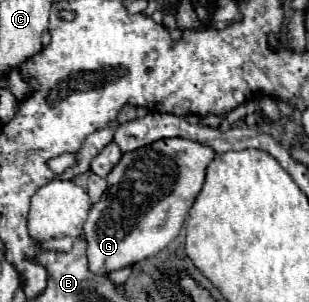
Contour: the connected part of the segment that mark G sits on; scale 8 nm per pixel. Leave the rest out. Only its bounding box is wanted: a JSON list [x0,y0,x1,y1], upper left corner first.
[84,138,216,274]

